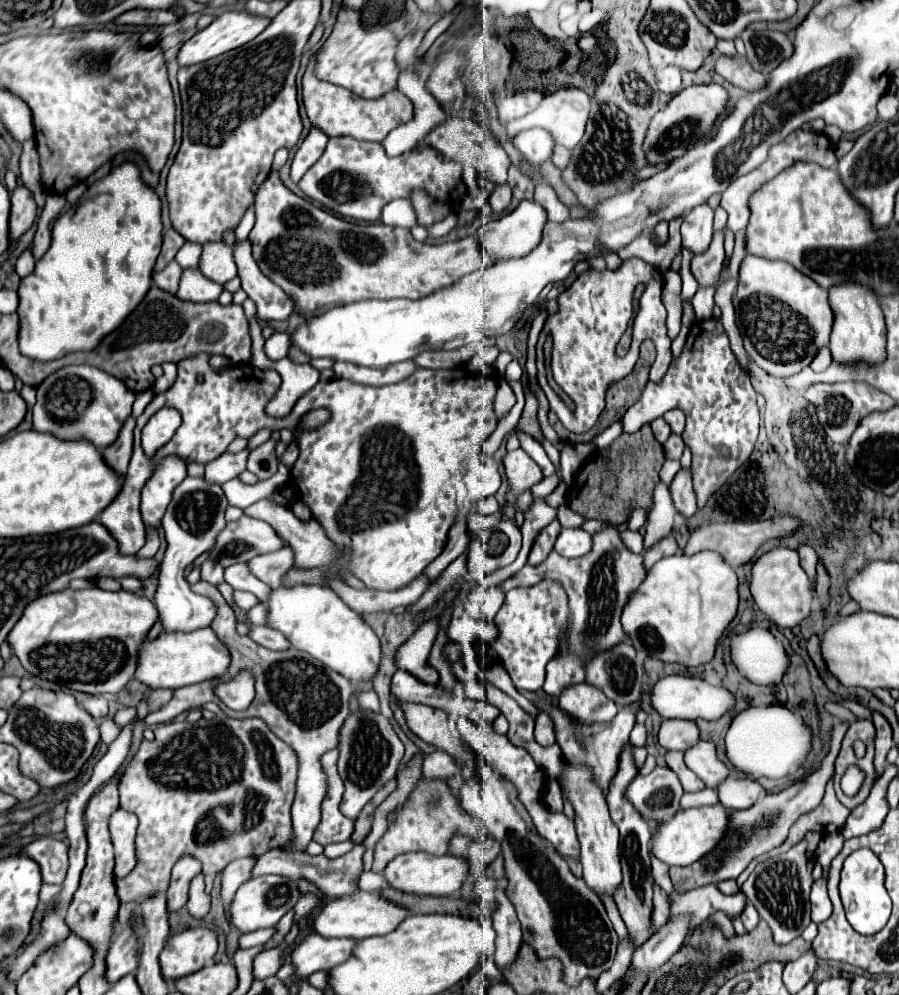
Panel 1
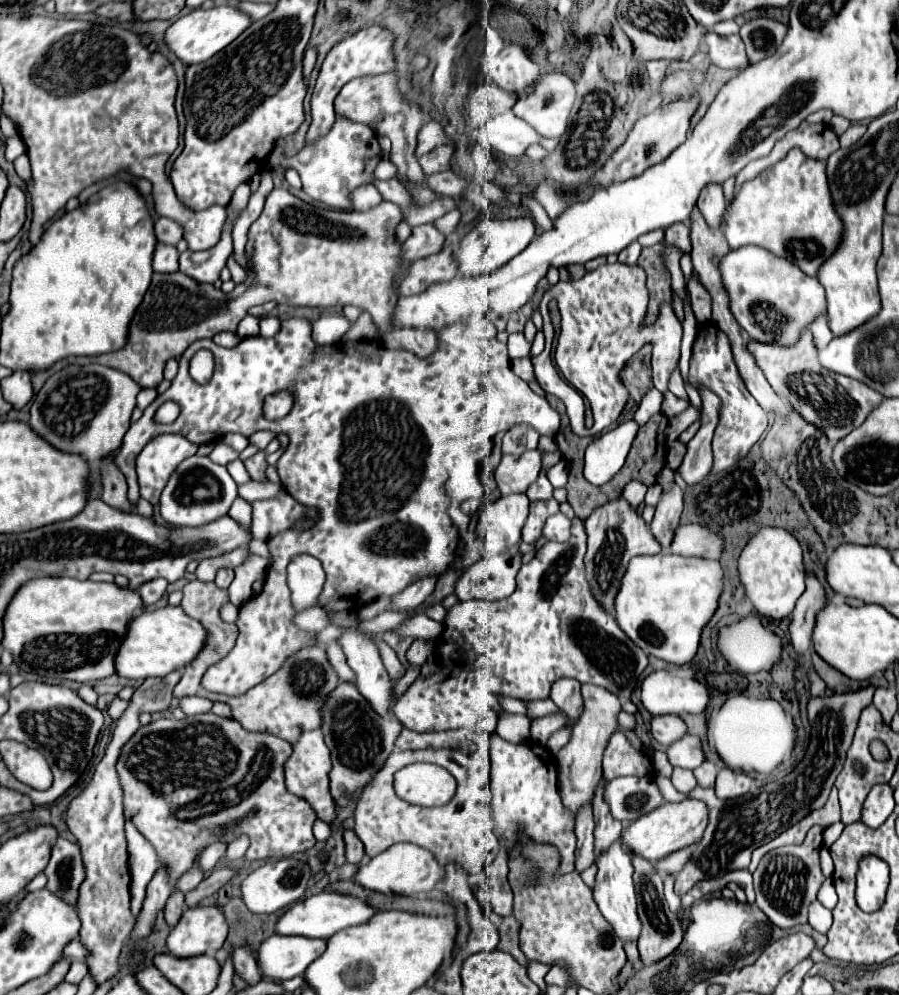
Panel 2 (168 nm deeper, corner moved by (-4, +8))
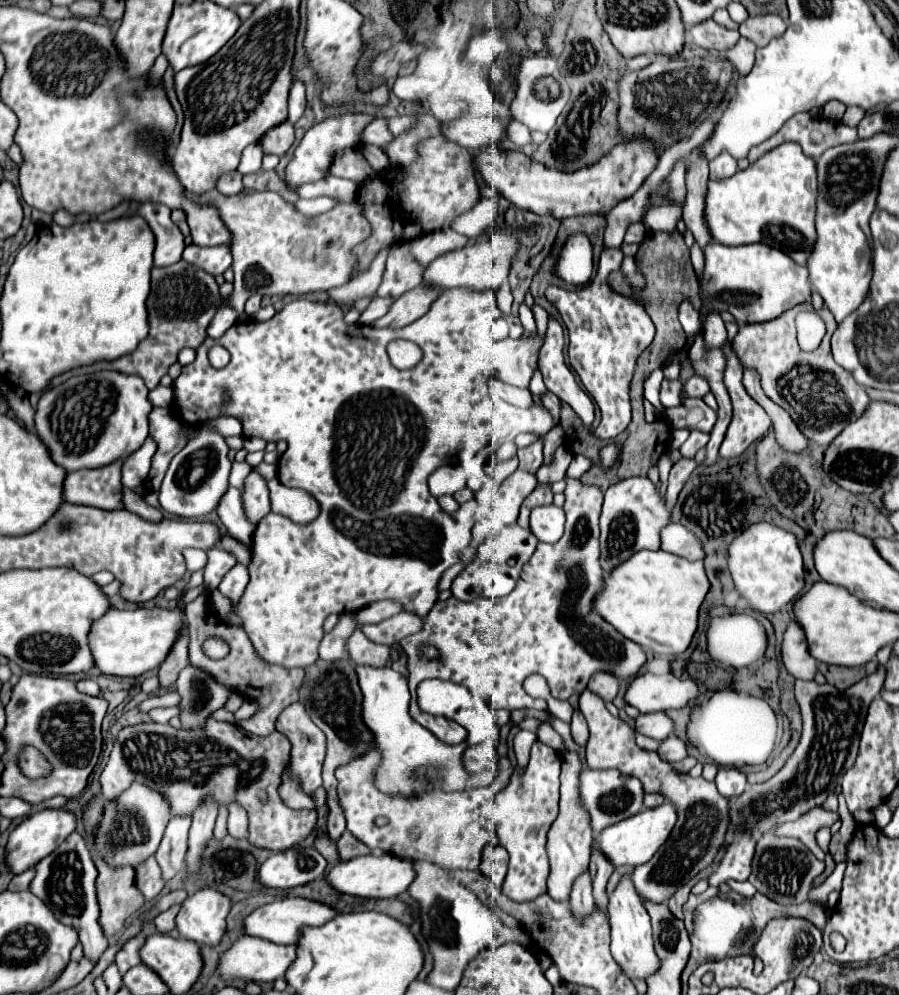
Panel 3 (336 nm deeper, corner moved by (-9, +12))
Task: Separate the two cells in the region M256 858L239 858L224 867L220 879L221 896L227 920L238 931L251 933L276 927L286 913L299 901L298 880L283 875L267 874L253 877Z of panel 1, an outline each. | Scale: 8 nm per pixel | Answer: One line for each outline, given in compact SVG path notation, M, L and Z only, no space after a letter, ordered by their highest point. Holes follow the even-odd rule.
M239 858L224 867L220 875L223 880L220 879L220 883L225 913L228 912L228 906L239 886L252 879L255 864L256 858Z
M277 874L252 877L242 883L232 897L228 906L227 920L230 926L236 927L242 934L276 927L283 915L285 916L299 901L299 897L298 880Z

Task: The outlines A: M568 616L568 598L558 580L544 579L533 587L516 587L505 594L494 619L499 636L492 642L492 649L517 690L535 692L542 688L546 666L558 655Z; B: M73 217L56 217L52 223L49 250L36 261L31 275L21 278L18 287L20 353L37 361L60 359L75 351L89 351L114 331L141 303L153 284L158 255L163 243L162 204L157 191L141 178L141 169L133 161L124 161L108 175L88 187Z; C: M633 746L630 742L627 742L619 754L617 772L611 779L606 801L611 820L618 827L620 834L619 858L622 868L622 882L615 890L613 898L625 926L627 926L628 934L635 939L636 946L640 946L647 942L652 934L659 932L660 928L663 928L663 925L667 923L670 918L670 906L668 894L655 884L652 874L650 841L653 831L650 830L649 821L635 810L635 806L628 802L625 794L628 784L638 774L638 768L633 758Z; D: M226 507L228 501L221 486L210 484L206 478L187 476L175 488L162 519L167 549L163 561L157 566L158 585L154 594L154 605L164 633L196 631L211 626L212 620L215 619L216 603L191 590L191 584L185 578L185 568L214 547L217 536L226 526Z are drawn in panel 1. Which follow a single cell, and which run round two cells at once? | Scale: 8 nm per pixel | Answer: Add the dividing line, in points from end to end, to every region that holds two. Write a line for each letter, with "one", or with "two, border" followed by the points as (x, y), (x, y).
A: one
B: one
C: two, border (654, 883), (651, 898), (651, 923), (649, 925), (649, 932), (651, 934)
D: one

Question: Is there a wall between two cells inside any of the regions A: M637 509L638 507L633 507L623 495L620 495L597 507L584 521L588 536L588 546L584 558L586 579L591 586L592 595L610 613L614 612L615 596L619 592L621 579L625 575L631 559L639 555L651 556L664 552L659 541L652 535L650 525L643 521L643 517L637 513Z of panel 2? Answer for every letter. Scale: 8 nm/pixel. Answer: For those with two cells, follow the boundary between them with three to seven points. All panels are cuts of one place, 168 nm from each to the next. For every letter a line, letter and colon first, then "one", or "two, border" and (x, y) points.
A: one

